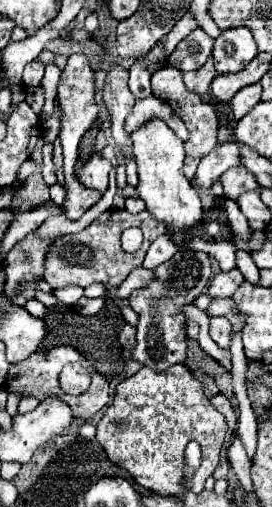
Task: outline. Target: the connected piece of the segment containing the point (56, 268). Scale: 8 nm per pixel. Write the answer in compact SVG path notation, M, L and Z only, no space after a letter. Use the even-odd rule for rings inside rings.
M126 209L106 211L100 217L100 223L94 221L84 231L76 235L64 235L64 239L58 239L52 245L52 255L48 255L48 267L44 271L44 279L52 289L62 289L68 285L90 287L92 283L104 283L104 285L116 287L128 277L132 269L140 267L150 243L162 233L166 233L166 227L162 227L162 223L156 217L152 217L148 211L142 211L138 215L132 215ZM128 227L142 227L142 233L144 233L144 243L134 253L126 253L120 247L120 235Z

